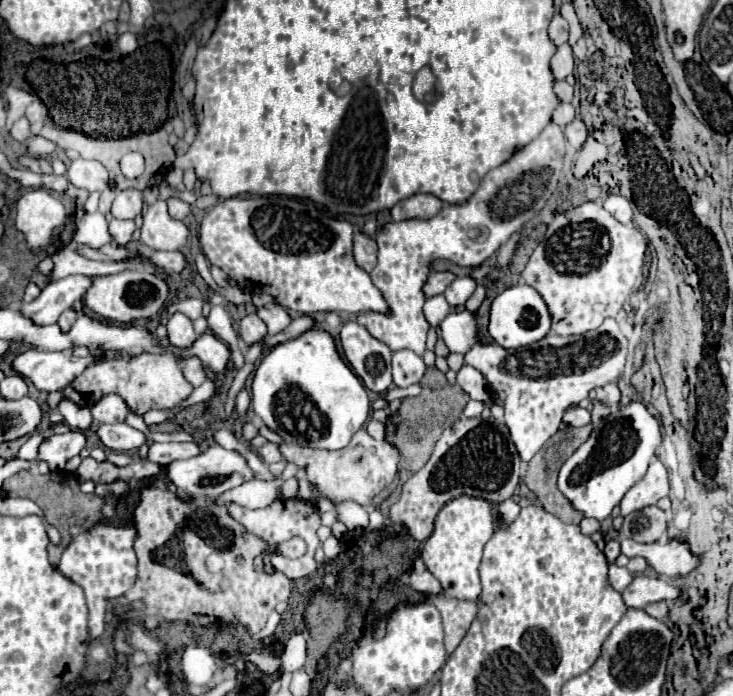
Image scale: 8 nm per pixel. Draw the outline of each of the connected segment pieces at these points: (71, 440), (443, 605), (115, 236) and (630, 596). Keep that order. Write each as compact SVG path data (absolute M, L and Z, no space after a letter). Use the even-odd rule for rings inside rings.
M69 430L65 434L57 434L57 436L49 436L41 446L39 446L39 460L49 462L51 470L63 470L65 462L73 456L77 456L87 444L87 438L81 430Z
M443 594L431 596L431 600L435 602L435 606L439 608L439 612L443 616L445 650L447 650L447 654L451 654L459 646L463 636L467 634L473 618L477 616L477 604L467 602L467 600L447 598Z
M113 218L113 220L109 222L111 244L127 246L127 244L131 242L133 232L135 232L135 222L133 222L133 220L117 220L117 218Z
M635 576L633 582L623 590L623 602L629 608L645 608L647 604L659 600L673 600L681 594L681 590L669 584L665 578L649 578Z

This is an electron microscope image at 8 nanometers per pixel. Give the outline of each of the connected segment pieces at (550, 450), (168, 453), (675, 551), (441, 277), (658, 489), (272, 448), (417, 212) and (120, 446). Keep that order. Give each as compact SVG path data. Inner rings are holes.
M561 426L549 440L547 444L543 444L543 448L529 460L527 464L527 472L525 472L525 484L531 488L531 492L537 496L537 500L541 502L541 506L551 512L553 516L561 518L567 524L579 524L583 520L583 516L579 516L579 512L575 512L575 508L571 508L571 504L567 504L567 500L563 498L563 494L557 490L557 474L563 465L563 462L589 438L589 434L593 432L593 426L583 426L583 428L573 428L573 426Z
M153 442L149 446L149 460L159 464L159 466L165 466L169 464L171 460L179 460L179 458L193 458L201 452L201 448L195 444L195 442L189 442L189 444L175 444L175 442L165 442L165 444L159 444L159 442Z
M621 540L621 554L627 558L643 556L657 574L665 578L687 576L697 564L699 558L689 552L689 546L679 540L653 542L653 544L637 544L635 540Z
M431 272L427 282L423 284L423 294L425 298L431 298L431 296L437 296L437 294L443 294L445 288L455 280L455 276L451 272Z
M653 458L649 464L647 474L643 480L639 480L621 500L621 516L627 516L631 512L643 510L645 506L657 504L661 498L669 494L669 480L667 480L667 468Z
M267 442L263 448L259 448L259 456L261 456L267 464L273 464L273 462L281 462L281 460L283 460L279 448L277 448L273 442Z
M415 194L391 208L391 220L393 222L411 220L411 218L427 220L427 218L437 216L441 206L443 206L443 202L431 194Z
M123 422L121 424L101 424L97 430L97 436L107 448L115 452L131 452L131 450L139 450L143 444L151 444L151 440L143 432Z

